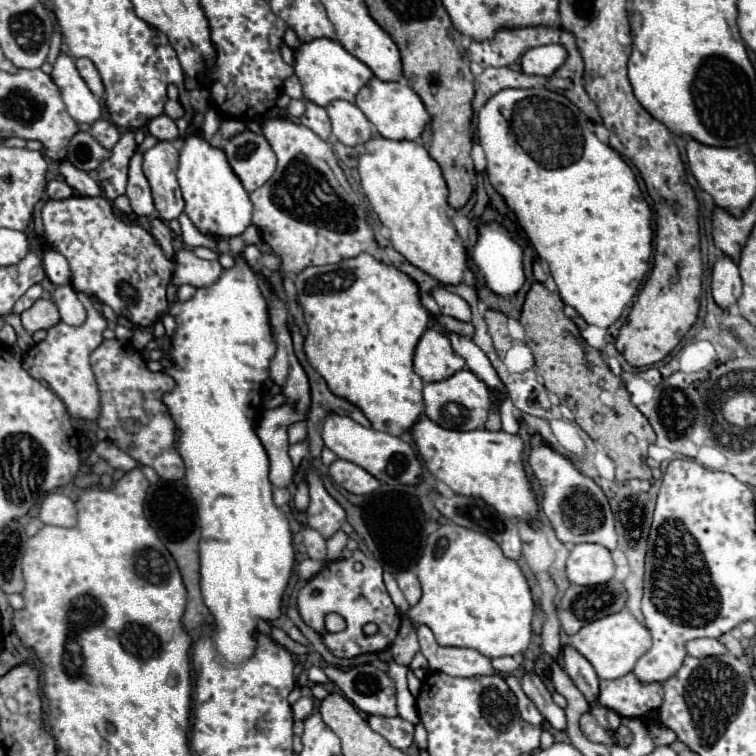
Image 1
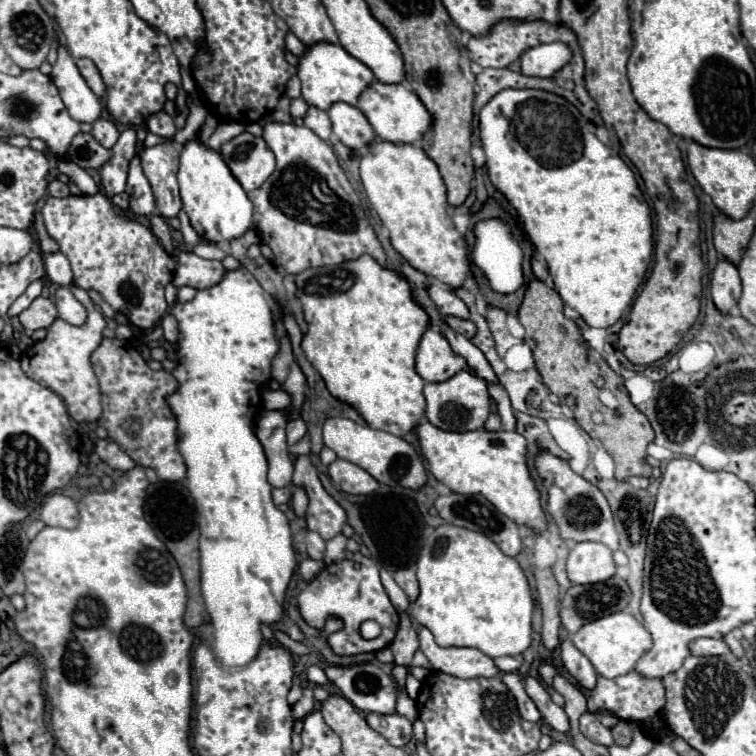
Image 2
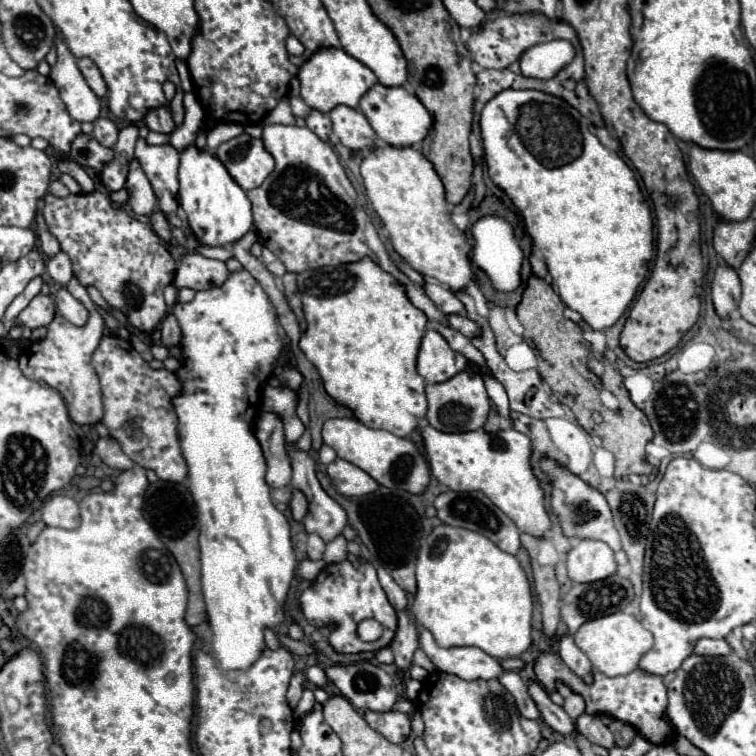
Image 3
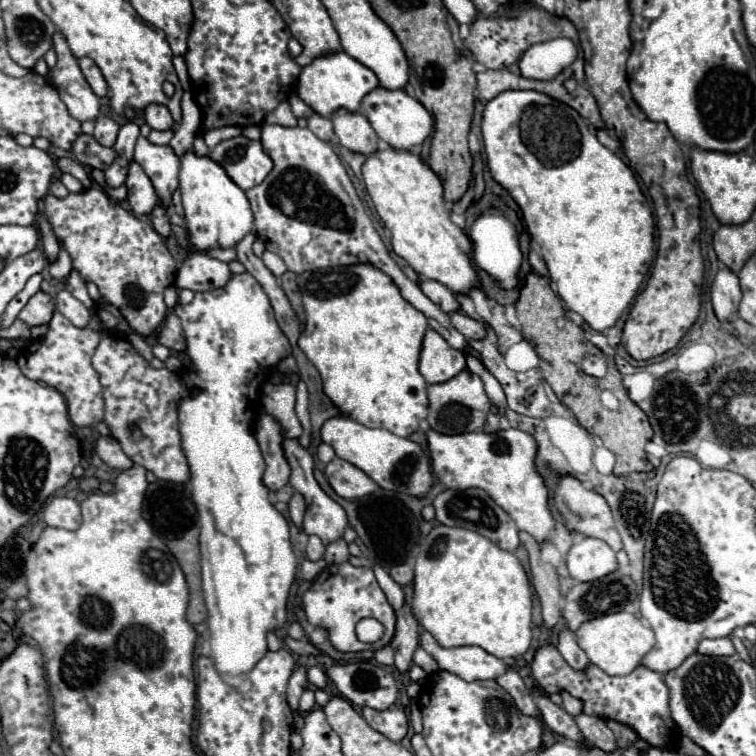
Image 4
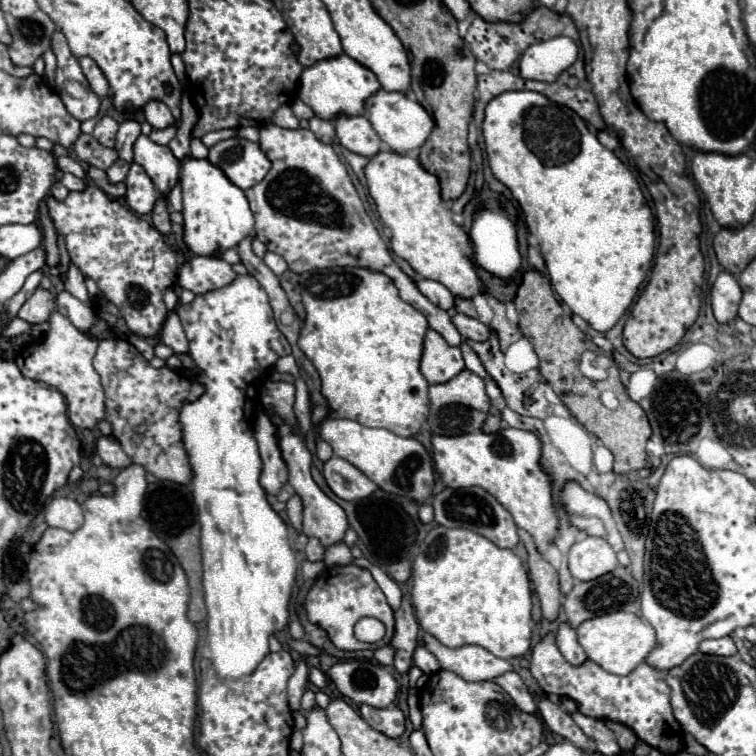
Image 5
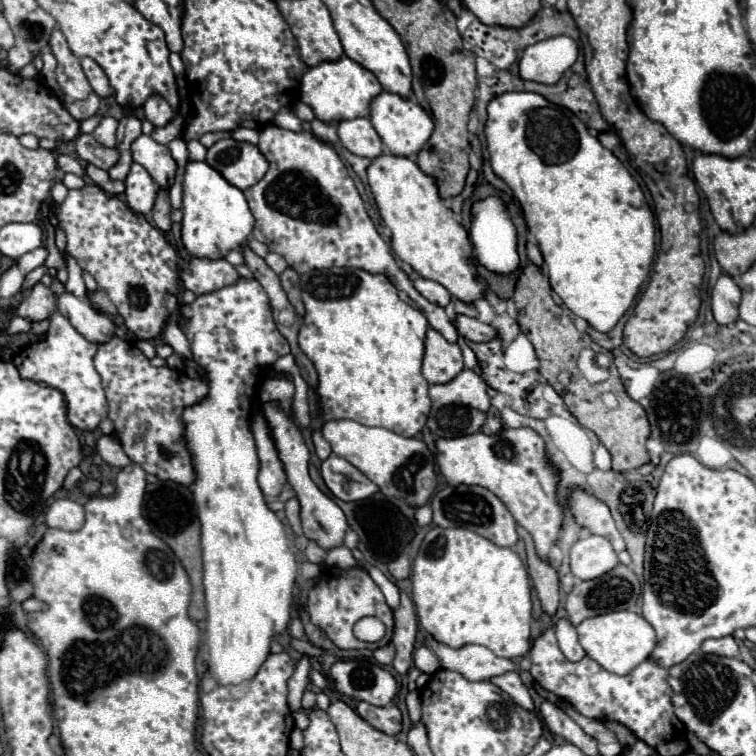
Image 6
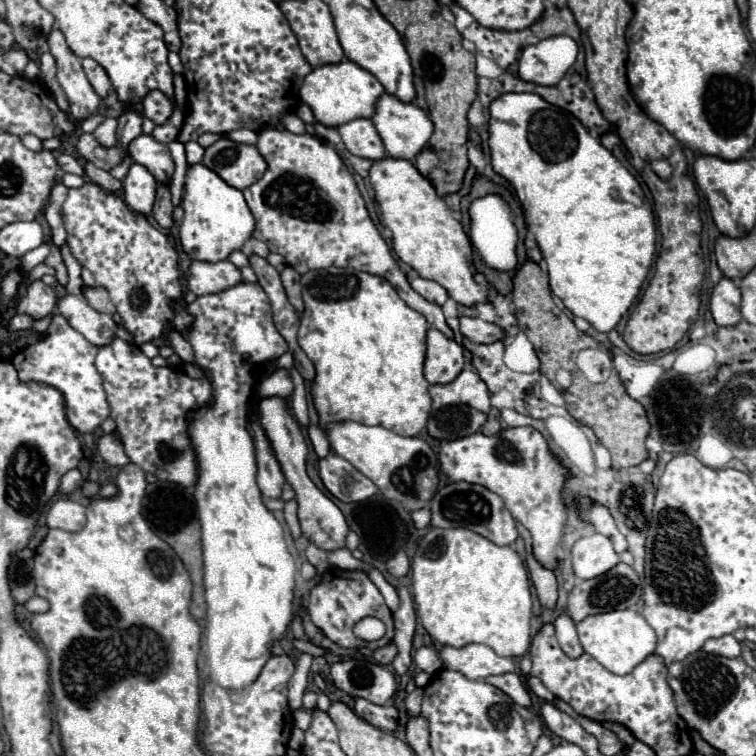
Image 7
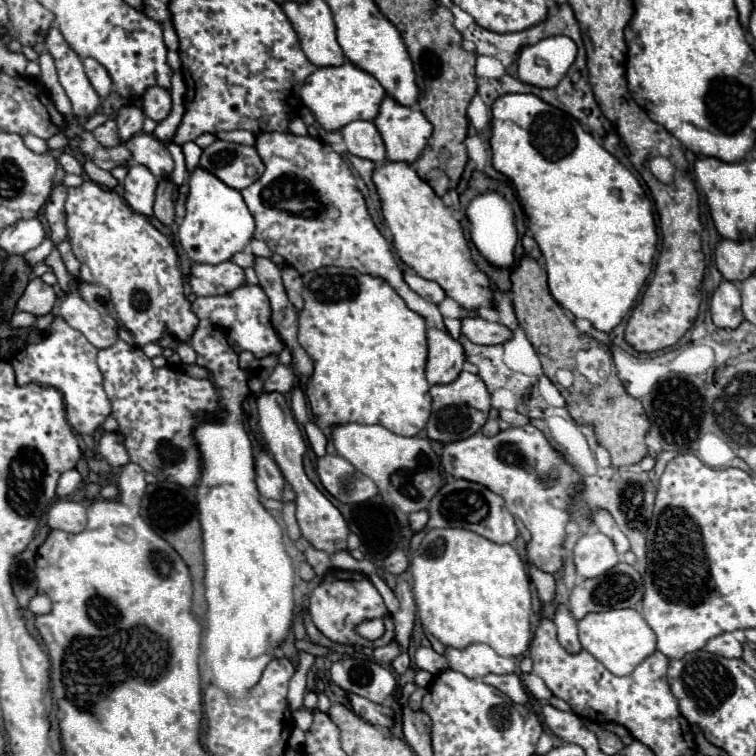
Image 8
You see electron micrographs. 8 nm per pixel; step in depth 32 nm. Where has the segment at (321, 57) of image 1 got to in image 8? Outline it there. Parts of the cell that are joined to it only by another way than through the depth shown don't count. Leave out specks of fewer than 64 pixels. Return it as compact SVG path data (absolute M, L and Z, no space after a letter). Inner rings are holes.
M346 62L338 68L334 68L334 66L318 68L304 82L300 96L302 96L304 106L316 118L316 122L324 130L330 132L330 130L340 130L344 124L350 124L352 120L374 120L380 112L380 104L382 104L386 92L374 76L370 76L368 72Z

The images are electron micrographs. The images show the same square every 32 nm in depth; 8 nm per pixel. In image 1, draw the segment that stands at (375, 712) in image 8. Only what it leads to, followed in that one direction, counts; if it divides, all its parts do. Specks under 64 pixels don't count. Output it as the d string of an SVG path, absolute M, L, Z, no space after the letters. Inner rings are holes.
M368 716L368 724L374 732L382 734L394 748L406 750L414 738L414 724L400 716Z

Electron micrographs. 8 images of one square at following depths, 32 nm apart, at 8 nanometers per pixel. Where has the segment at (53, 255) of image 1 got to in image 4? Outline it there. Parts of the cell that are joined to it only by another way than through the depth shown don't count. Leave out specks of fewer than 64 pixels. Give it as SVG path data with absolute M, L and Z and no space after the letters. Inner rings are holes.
M60 244L60 254L58 254L58 260L56 260L56 262L52 262L52 264L48 264L48 274L50 274L52 278L56 278L56 280L66 282L66 278L68 278L70 270L72 270L70 256L68 256L68 252L66 252L66 250L62 248L62 244Z

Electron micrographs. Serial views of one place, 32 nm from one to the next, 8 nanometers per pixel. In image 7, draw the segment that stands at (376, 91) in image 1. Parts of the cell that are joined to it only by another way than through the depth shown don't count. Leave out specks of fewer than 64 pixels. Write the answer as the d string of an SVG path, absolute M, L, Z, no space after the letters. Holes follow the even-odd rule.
M382 94L382 98L378 100L376 104L376 114L372 118L384 146L386 146L386 152L390 158L402 158L402 160L414 160L420 150L424 148L424 144L428 142L434 126L430 122L430 118L426 116L424 110L420 110L416 104L404 104L400 102L396 96L390 96L390 94Z

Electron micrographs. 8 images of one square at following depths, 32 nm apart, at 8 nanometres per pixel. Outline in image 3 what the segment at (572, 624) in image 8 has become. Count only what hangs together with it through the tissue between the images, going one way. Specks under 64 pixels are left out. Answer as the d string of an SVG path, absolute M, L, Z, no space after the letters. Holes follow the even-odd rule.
M570 634L560 636L560 640L558 640L558 654L570 666L572 672L576 672L586 682L592 682L592 676L590 676L592 664L588 660L588 656L574 644L574 638Z

